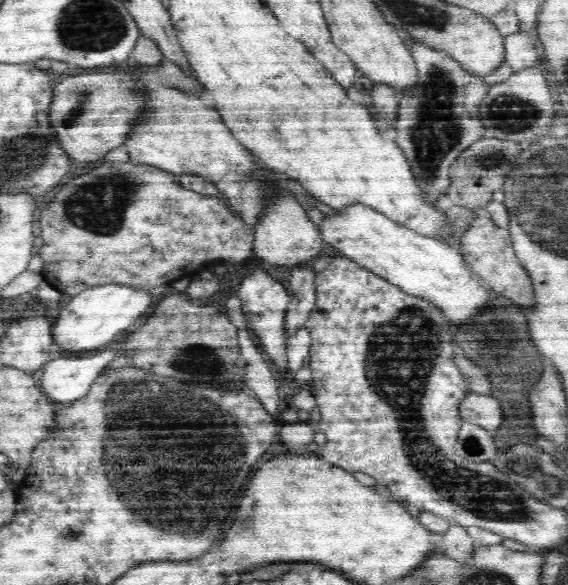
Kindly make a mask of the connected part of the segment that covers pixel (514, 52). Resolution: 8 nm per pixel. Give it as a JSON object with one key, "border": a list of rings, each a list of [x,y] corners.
{"border":[[[520,31],[503,37],[504,65],[518,72],[541,64],[540,50],[535,36]]]}

